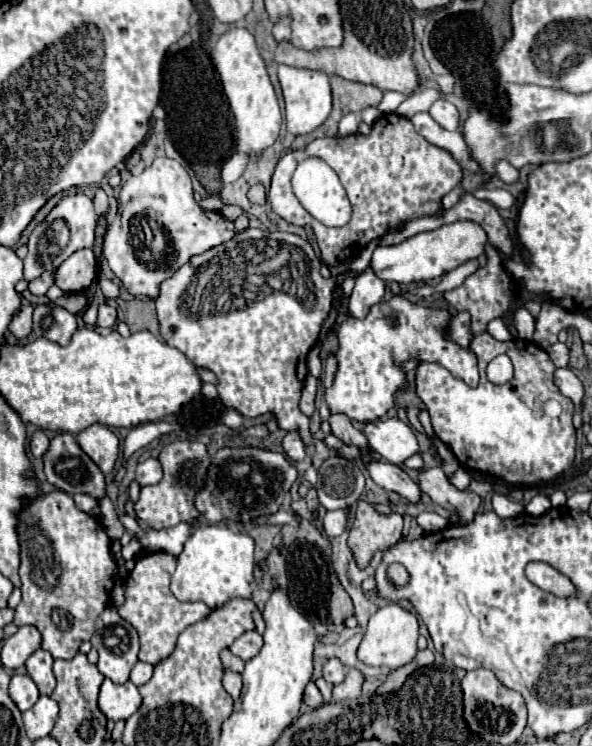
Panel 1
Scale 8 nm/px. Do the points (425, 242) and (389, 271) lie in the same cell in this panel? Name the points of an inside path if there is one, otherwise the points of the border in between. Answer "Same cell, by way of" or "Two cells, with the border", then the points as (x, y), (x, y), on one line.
Same cell, by way of (406, 267)

